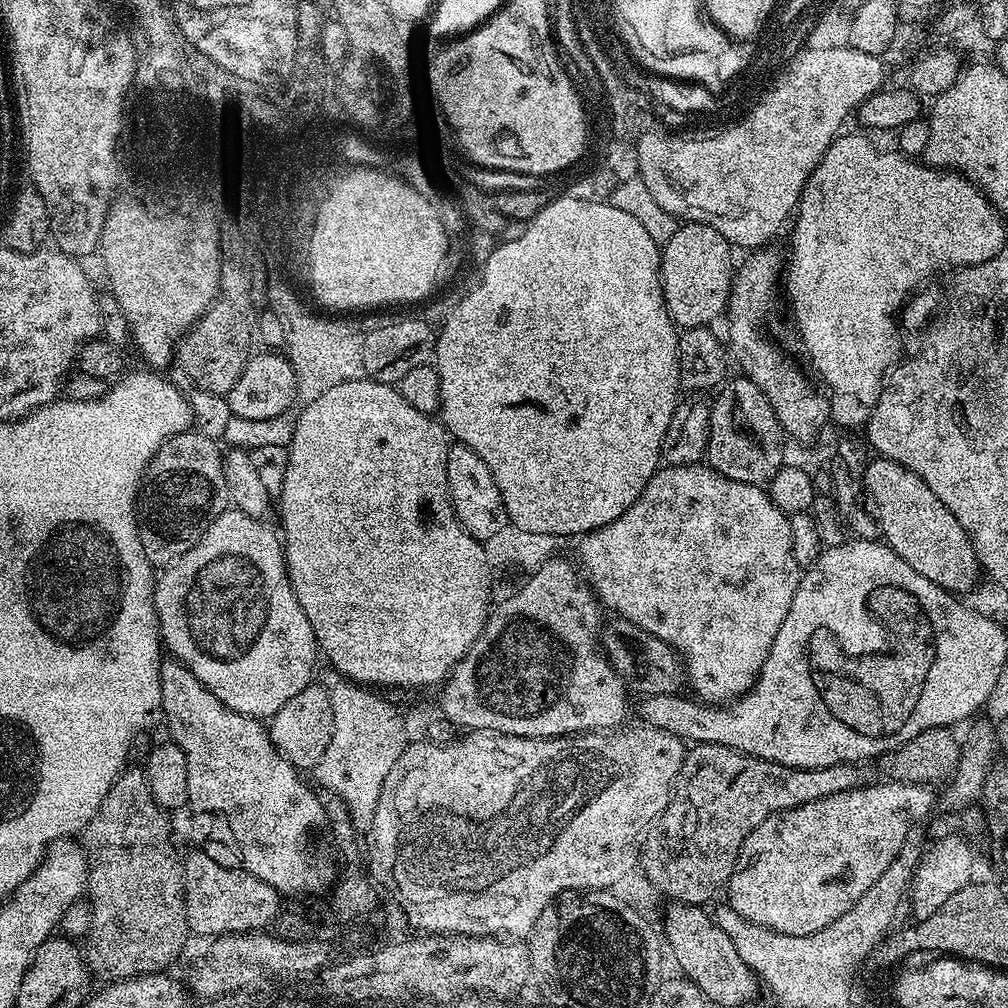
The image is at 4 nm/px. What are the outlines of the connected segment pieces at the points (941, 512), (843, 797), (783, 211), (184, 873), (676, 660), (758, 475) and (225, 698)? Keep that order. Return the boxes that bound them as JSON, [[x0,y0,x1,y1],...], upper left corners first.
[[862,458,982,592],[726,780,938,937],[634,42,886,250],[84,792,202,982],[602,619,686,697],[705,377,784,486],[154,510,318,718]]

